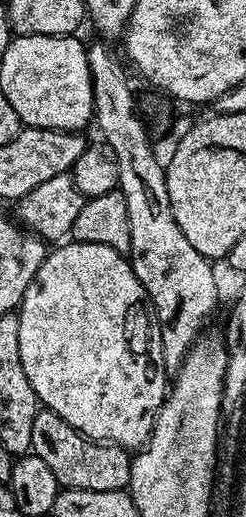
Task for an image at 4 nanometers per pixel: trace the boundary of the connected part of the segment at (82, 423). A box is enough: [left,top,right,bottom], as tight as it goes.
[17,240,168,451]

